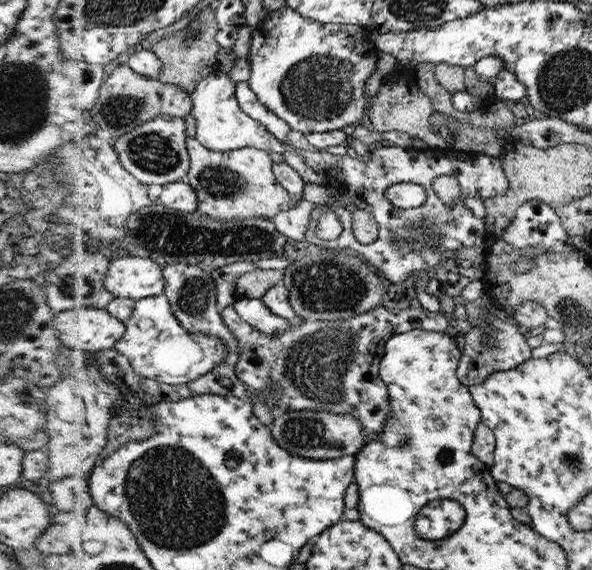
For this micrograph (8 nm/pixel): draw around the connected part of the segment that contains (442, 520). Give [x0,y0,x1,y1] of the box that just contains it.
[416,498,466,541]

